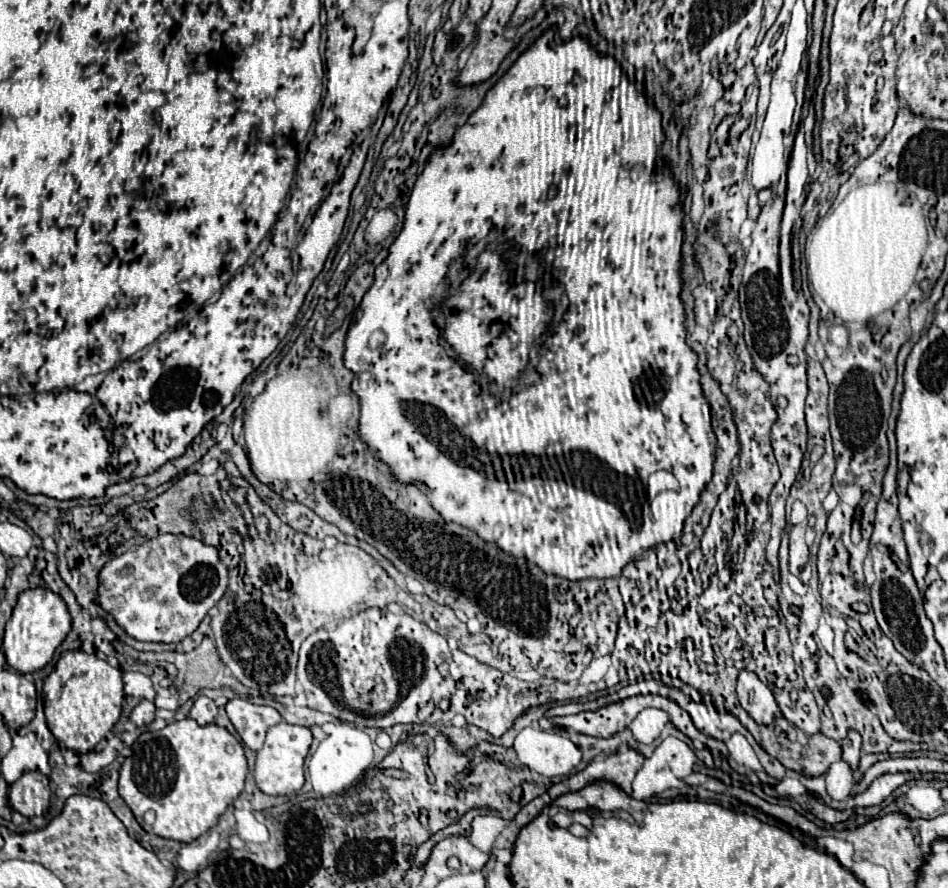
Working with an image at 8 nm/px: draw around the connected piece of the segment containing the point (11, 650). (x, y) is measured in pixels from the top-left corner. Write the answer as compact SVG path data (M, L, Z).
M44 587L28 589L20 593L14 613L6 623L2 645L6 661L18 673L34 673L52 661L56 647L66 639L68 633L70 633L70 617L62 597Z

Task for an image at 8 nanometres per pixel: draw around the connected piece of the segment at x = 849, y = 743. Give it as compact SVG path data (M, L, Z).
M856 731L848 733L848 737L840 743L840 747L842 747L842 759L852 769L858 769L858 763L860 763L860 755L862 755L860 743L862 743L862 739L860 739L860 733L856 733Z

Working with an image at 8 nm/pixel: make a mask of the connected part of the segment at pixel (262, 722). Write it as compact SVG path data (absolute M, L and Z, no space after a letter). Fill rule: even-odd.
M234 697L226 705L228 719L232 721L234 729L242 737L244 745L252 751L258 751L264 745L264 737L268 727L278 725L282 721L280 713L274 707L254 705L240 697Z

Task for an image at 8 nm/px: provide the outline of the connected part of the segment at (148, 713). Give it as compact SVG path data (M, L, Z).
M140 701L136 707L134 707L134 711L132 711L132 715L130 715L130 721L136 725L136 727L144 727L144 725L150 725L152 721L154 721L154 717L156 717L156 705L152 703L152 701Z

